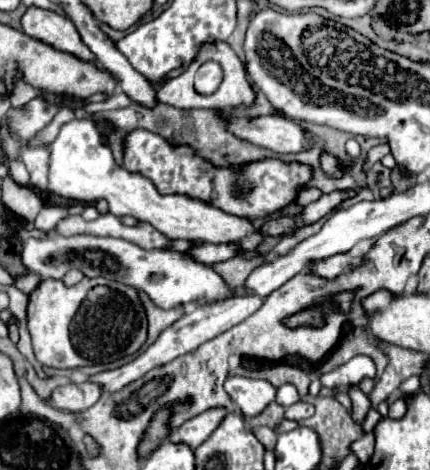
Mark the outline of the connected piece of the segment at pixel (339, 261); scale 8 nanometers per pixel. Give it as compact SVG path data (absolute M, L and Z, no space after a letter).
M339 254L339 256L331 256L331 260L321 260L319 264L311 264L309 272L319 272L319 276L339 276L339 272L343 272L343 268L347 268L347 264L355 264L355 256L347 254Z

